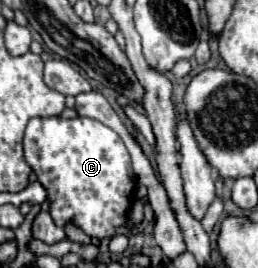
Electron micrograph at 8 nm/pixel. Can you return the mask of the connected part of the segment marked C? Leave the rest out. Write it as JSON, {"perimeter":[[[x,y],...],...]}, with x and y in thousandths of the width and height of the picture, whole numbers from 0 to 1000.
{"perimeter":[[[341,437],[124,444],[85,541],[93,593],[186,720],[194,802],[217,840],[248,847],[279,825],[279,840],[372,892],[426,892],[488,840],[527,653],[504,571],[442,481]]]}

